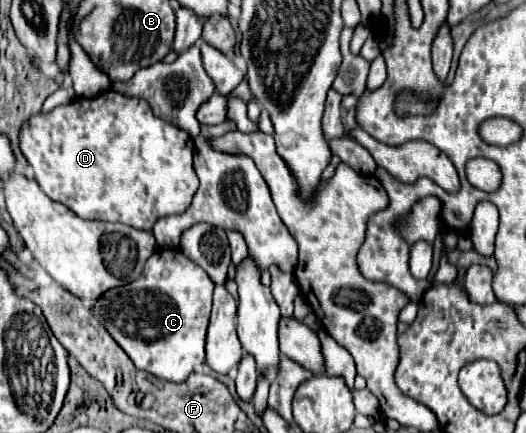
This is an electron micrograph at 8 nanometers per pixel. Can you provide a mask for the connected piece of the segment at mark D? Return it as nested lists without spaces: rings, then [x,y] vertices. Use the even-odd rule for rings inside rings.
[[[111,89],[91,99],[75,99],[51,113],[39,113],[23,125],[21,133],[21,151],[35,169],[35,179],[45,195],[67,205],[83,219],[123,223],[147,231],[153,229],[159,217],[183,213],[191,205],[199,185],[193,171],[193,147],[189,133],[159,119],[147,101]]]

